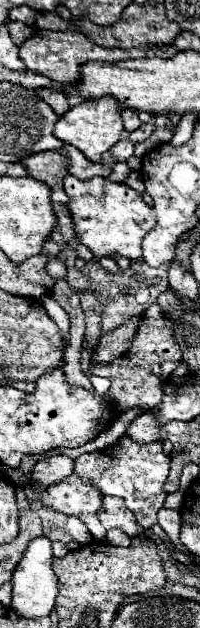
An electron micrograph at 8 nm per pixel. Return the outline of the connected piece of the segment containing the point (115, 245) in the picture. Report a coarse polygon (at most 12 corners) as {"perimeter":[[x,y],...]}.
{"perimeter":[[63,180],[95,258],[141,262],[155,210],[127,184]]}

